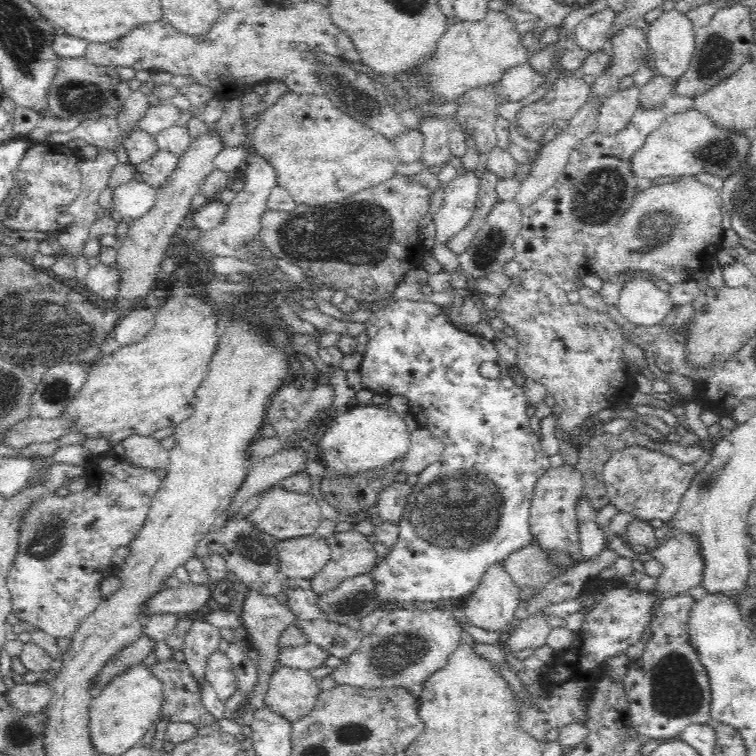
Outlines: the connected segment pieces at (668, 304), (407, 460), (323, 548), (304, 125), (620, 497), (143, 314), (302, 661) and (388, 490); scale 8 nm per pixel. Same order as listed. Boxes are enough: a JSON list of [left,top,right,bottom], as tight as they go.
[[617,279,674,328],[403,426,444,475],[276,532,331,579],[251,91,402,206],[602,446,696,523],[113,308,155,347],[278,642,330,670],[377,481,414,524]]

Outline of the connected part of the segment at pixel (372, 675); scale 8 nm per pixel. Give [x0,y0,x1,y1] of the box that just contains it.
[328,606,464,687]

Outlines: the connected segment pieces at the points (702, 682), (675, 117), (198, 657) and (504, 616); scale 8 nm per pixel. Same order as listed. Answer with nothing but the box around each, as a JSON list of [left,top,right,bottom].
[[623,593,713,742],[631,108,754,180],[182,621,221,681],[464,562,521,635]]

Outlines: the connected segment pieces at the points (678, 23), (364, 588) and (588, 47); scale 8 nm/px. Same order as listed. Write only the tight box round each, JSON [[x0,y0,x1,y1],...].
[[646,8,695,83],[317,574,377,626],[572,7,616,53]]

